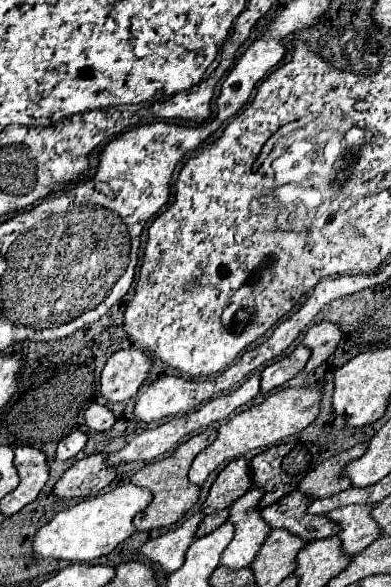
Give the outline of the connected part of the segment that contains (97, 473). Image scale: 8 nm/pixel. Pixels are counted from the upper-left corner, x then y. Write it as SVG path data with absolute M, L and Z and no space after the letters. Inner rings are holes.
M95 453L71 465L53 485L53 493L63 499L97 495L115 477L113 467L103 467L103 459L105 459L103 453Z

